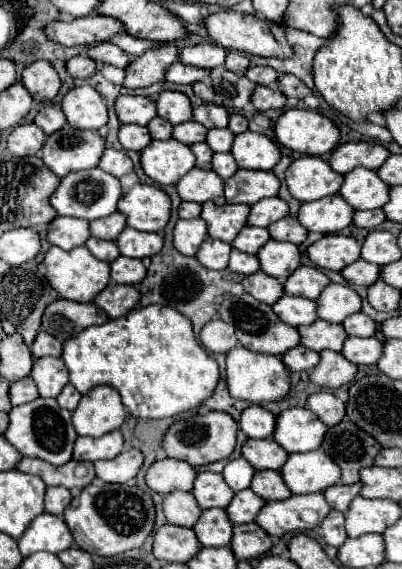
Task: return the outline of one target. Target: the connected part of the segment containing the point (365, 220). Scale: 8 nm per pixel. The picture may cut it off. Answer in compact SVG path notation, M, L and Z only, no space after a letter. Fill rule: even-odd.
M357 210L357 212L353 214L353 224L359 226L359 228L369 228L369 230L373 230L373 228L377 228L383 220L385 220L383 210L367 210L367 212Z

